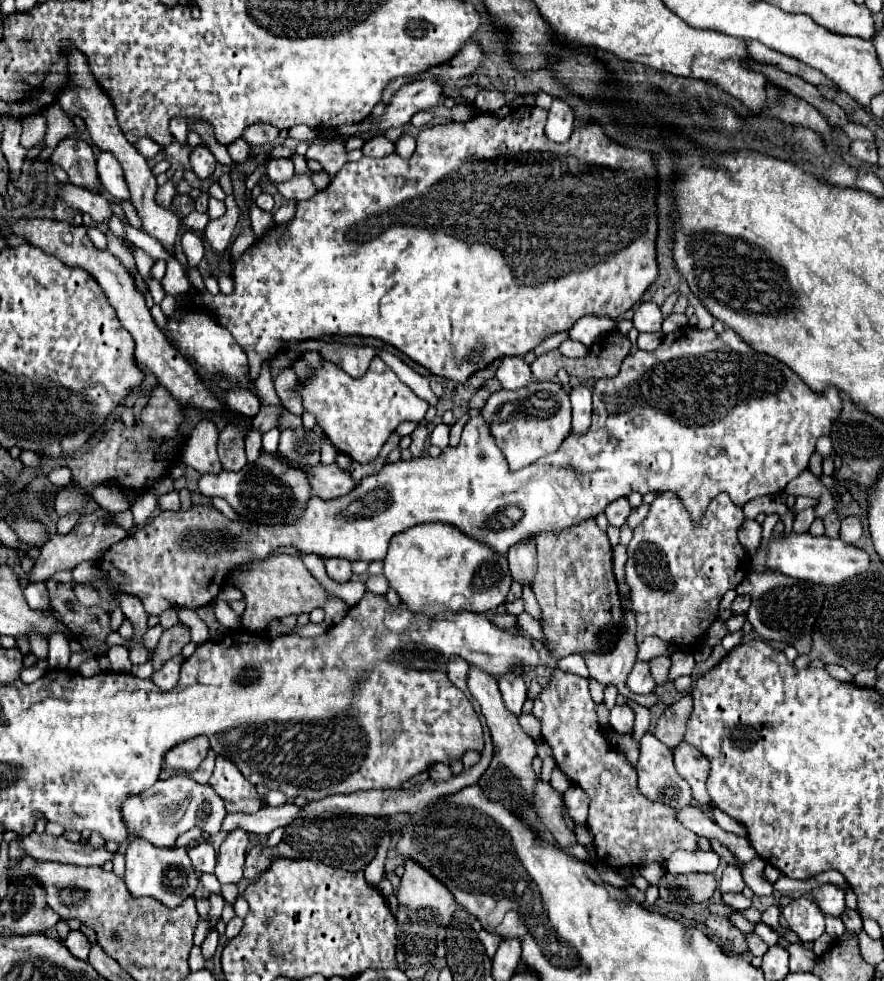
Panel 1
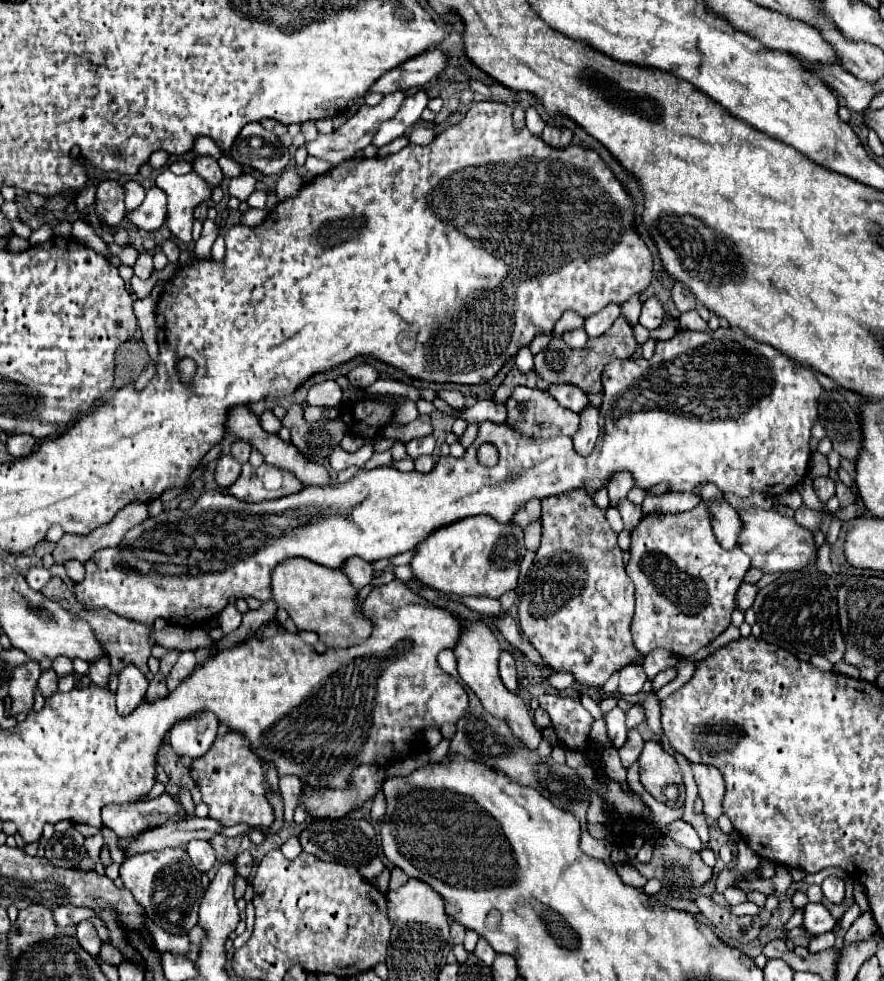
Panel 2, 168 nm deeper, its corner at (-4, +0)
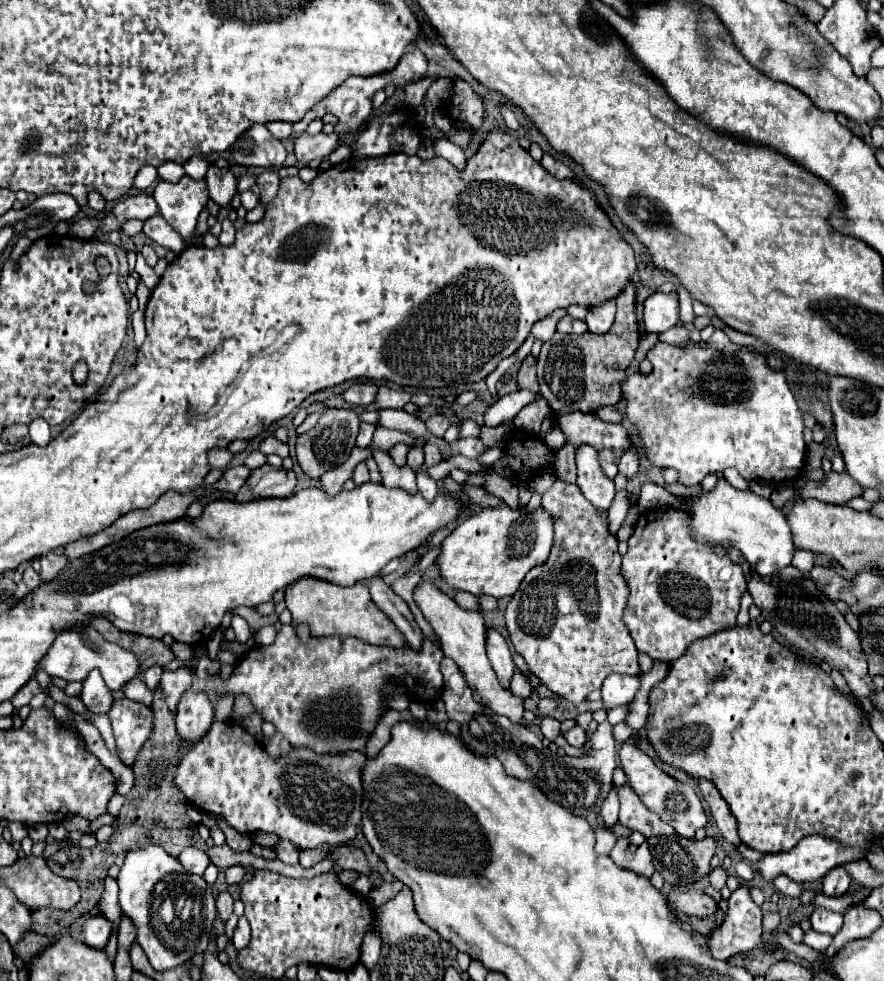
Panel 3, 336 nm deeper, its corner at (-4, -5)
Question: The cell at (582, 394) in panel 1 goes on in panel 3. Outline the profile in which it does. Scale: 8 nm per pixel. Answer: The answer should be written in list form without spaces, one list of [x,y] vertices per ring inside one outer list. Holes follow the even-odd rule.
[[[584,444],[576,450],[578,486],[582,494],[600,510],[608,510],[614,500],[614,482],[608,480],[598,464],[598,450]]]

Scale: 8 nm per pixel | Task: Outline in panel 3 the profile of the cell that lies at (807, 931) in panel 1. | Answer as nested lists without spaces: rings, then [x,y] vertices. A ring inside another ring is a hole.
[[[814,910],[810,920],[812,920],[812,928],[816,932],[830,934],[830,936],[834,936],[842,926],[842,914],[830,912],[830,910]]]

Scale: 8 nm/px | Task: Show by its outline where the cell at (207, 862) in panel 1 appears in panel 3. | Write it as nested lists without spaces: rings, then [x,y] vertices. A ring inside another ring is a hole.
[[[186,848],[178,858],[182,860],[182,866],[188,868],[188,872],[194,872],[194,874],[204,874],[204,870],[210,864],[206,852],[202,852],[198,848]]]

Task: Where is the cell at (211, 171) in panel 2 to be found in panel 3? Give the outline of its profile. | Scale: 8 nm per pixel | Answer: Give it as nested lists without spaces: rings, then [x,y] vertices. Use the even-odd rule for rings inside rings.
[[[210,164],[204,180],[208,184],[210,198],[218,206],[226,206],[232,200],[232,196],[236,194],[236,176],[228,168],[218,168],[218,166]]]

